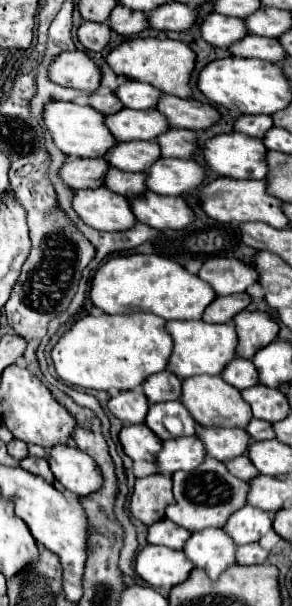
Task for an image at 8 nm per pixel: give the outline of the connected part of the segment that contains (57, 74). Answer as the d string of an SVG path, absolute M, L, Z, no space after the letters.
M83 50L61 52L49 64L49 80L59 86L95 92L101 82L101 72Z

